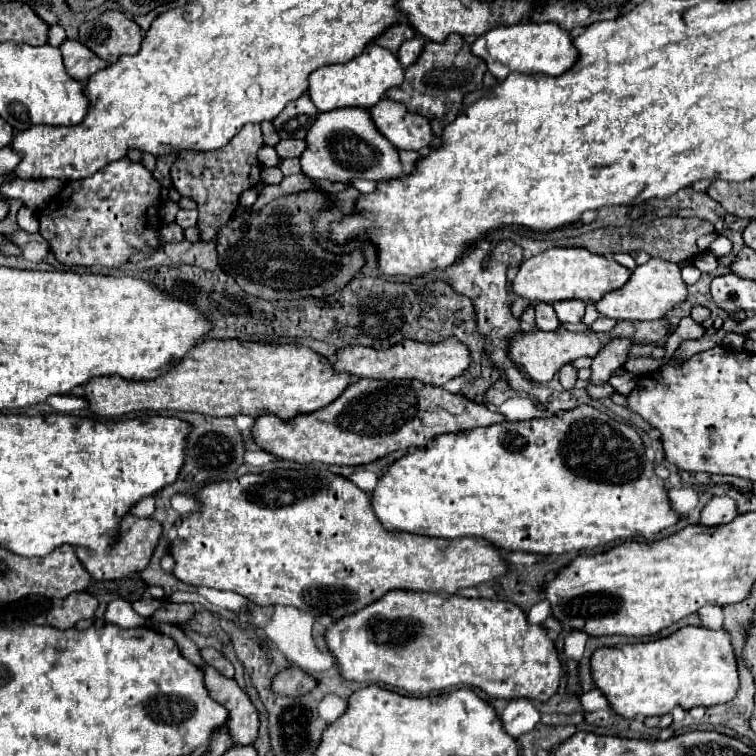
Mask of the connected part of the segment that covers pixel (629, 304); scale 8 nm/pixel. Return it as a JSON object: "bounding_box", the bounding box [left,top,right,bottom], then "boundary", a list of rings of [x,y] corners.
{"bounding_box":[595,258,687,320],"boundary":[[[651,258],[647,264],[637,266],[637,270],[633,270],[625,286],[597,300],[595,308],[601,316],[613,318],[613,320],[659,320],[677,302],[683,302],[685,296],[687,296],[687,286],[681,278],[679,266],[673,262],[665,262],[661,258]]]}

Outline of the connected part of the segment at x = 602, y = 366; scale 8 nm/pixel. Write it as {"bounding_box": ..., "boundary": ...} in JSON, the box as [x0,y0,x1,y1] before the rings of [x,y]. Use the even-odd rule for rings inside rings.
{"bounding_box":[589,338,633,386],"boundary":[[[615,338],[613,342],[609,342],[593,360],[591,364],[591,378],[589,382],[595,386],[607,384],[611,374],[617,372],[629,354],[629,348],[633,346],[633,342],[629,338]]]}

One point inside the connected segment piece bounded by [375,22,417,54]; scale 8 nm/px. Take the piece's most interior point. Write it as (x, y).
(394, 37)

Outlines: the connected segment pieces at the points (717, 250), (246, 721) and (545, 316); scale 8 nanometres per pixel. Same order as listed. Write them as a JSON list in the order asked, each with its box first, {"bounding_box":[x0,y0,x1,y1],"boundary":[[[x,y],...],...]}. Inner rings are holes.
[{"bounding_box":[707,236,731,258],"boundary":[[[717,236],[711,242],[711,246],[709,246],[707,252],[711,252],[715,258],[723,258],[723,256],[727,256],[731,252],[731,242],[725,236]]]},{"bounding_box":[205,666,259,746],"boundary":[[[205,666],[205,684],[213,698],[229,712],[227,730],[233,746],[253,746],[259,734],[259,712],[251,704],[249,696],[237,686],[233,678],[219,674],[215,668]]]},{"bounding_box":[535,302,559,330],"boundary":[[[539,302],[535,306],[535,324],[539,330],[557,330],[559,328],[559,320],[555,316],[555,310],[551,304],[545,304],[545,302]]]}]

